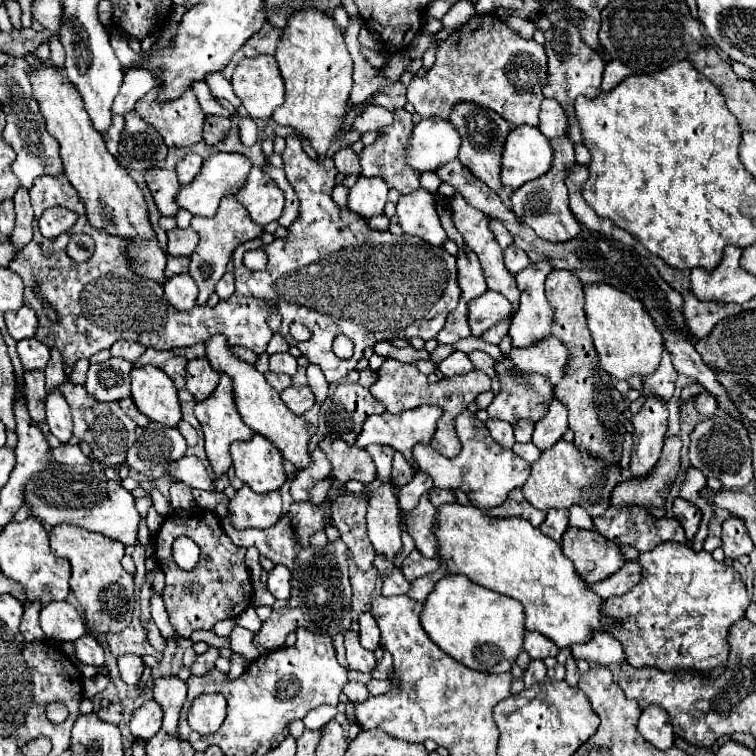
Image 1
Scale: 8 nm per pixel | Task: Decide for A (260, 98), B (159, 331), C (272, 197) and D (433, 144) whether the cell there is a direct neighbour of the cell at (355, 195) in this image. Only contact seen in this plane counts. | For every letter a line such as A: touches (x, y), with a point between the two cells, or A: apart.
A: apart
B: touches (357, 214)
C: apart
D: apart

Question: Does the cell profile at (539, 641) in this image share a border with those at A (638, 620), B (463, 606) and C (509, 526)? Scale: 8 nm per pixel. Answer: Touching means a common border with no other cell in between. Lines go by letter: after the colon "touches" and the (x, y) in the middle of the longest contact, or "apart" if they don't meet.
A: apart
B: touches (522, 639)
C: touches (545, 636)

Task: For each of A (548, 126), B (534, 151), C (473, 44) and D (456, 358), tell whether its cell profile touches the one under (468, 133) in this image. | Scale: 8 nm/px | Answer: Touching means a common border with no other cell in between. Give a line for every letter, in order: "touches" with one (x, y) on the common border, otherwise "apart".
A: apart
B: touches (501, 157)
C: touches (481, 106)
D: apart

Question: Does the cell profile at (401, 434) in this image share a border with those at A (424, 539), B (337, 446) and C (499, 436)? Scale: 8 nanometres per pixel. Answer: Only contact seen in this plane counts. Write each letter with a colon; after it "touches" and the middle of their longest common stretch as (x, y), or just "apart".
A: apart
B: touches (359, 446)
C: apart

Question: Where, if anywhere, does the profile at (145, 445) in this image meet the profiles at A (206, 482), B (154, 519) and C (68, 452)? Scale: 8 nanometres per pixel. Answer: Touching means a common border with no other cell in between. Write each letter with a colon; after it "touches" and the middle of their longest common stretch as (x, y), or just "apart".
A: touches (174, 462)
B: apart
C: apart

